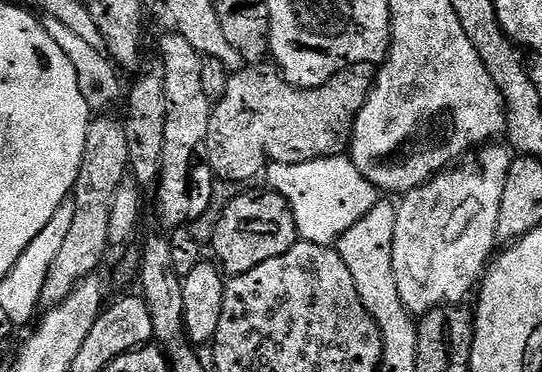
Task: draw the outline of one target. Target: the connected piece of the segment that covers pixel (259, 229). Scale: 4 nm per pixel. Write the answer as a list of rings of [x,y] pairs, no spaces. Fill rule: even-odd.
[[[264,192],[239,194],[226,207],[225,214],[218,219],[213,229],[213,249],[218,257],[216,260],[222,266],[237,265],[237,273],[246,273],[259,267],[259,263],[267,263],[267,259],[283,255],[299,240],[295,215],[288,199],[282,193]]]

